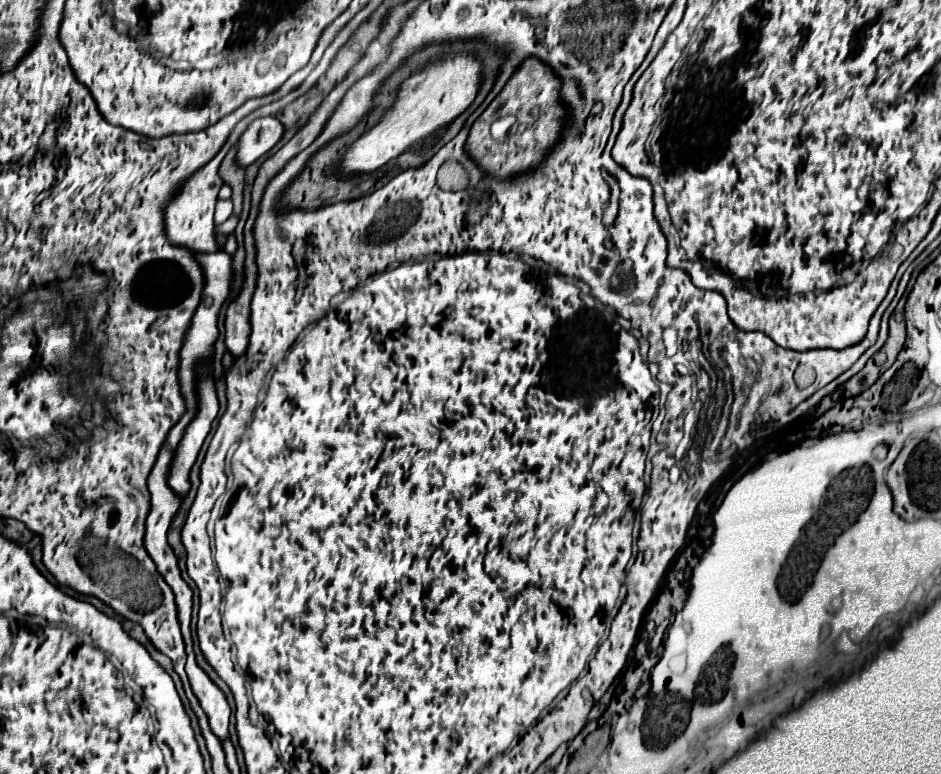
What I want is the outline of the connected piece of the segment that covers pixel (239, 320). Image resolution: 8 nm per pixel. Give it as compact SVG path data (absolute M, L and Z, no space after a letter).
M256 260L246 268L246 280L240 296L228 306L226 312L226 348L234 358L246 354L246 344L250 344L250 296L254 294L258 278Z

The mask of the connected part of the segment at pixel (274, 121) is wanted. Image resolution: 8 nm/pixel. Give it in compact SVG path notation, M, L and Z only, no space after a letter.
M258 118L240 136L238 156L240 166L254 164L260 156L270 152L284 136L284 126L278 118Z

